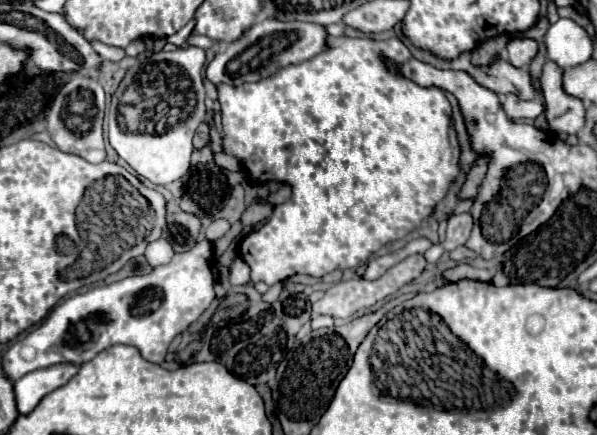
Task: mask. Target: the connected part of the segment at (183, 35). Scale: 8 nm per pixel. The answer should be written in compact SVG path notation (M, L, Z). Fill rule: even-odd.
M194 22L192 24L186 24L184 28L180 28L176 34L172 34L172 36L166 36L166 42L172 42L172 44L176 44L176 46L186 46L186 40L190 38L190 28L194 28Z

